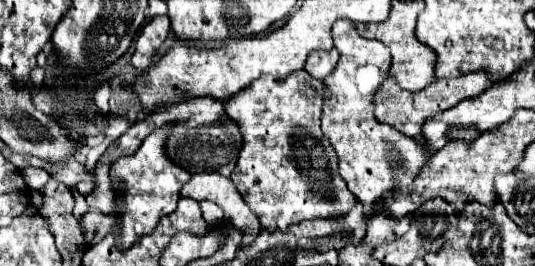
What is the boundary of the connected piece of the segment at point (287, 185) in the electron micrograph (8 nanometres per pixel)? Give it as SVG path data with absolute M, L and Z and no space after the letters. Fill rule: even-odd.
M305 70L289 74L285 80L275 80L271 76L261 76L235 96L225 102L225 114L235 120L243 136L243 146L237 158L237 166L231 180L237 192L245 196L255 196L257 200L247 200L251 211L257 216L262 229L268 232L286 231L292 224L313 218L335 218L345 216L349 208L357 204L357 198L347 190L339 168L337 154L333 146L321 132L321 94L323 82L313 80Z

